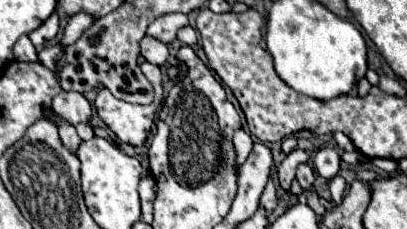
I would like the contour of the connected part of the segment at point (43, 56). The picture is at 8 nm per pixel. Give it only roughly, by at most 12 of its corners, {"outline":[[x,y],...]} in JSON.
{"outline":[[60,44],[46,46],[38,52],[38,60],[58,72],[56,62],[58,54],[62,54]]}

